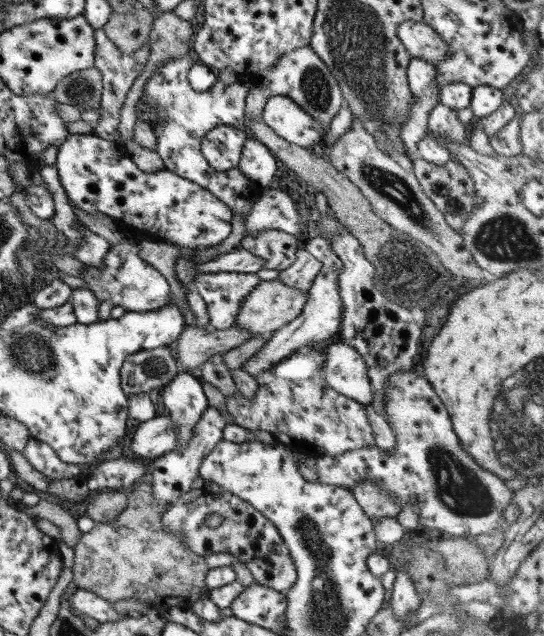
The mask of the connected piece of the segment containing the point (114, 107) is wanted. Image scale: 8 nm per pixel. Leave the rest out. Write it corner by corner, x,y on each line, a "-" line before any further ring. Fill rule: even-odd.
103,28
94,29
94,67
100,72
102,79
102,92
100,109
100,121
92,125
94,136
115,143
119,141
119,133
117,131
118,118
120,117
120,109
128,91
136,79
138,71
136,71
136,61
128,54
118,52
116,46
105,36

